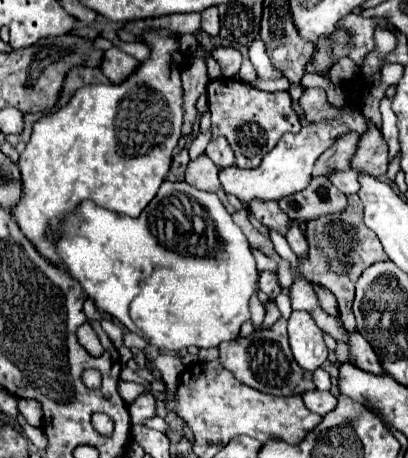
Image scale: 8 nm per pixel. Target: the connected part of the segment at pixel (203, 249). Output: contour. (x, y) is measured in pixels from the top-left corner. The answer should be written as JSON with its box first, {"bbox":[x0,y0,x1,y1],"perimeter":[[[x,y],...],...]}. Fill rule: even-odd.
{"bbox":[56,182,258,352],"perimeter":[[[162,182],[158,194],[152,198],[152,202],[144,208],[144,212],[138,218],[130,218],[130,216],[120,216],[116,212],[110,212],[106,208],[100,208],[96,204],[92,204],[90,200],[84,200],[84,204],[72,214],[68,216],[68,220],[64,220],[62,228],[60,228],[60,238],[56,242],[56,248],[60,252],[60,258],[64,260],[68,274],[78,280],[82,284],[82,288],[88,292],[88,296],[94,300],[98,310],[106,310],[110,316],[114,316],[116,320],[120,320],[130,332],[144,336],[152,346],[158,346],[160,350],[172,350],[172,352],[180,352],[188,346],[196,346],[196,348],[216,348],[220,342],[226,340],[234,340],[240,334],[240,326],[250,320],[250,298],[258,286],[258,268],[256,268],[256,260],[250,252],[248,240],[242,234],[242,230],[234,224],[232,216],[228,214],[228,210],[224,208],[224,204],[220,202],[220,198],[212,192],[204,192],[198,190],[186,182]],[[194,214],[198,214],[198,218],[202,220],[200,232],[194,230]]]}

